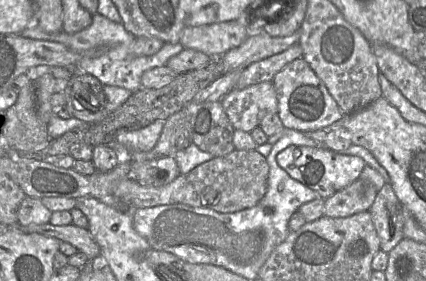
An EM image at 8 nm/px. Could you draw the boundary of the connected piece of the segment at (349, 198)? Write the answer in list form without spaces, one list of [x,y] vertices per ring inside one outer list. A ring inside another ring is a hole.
[[[359,178],[325,199],[324,215],[331,218],[344,218],[369,211],[377,193],[371,182]]]

